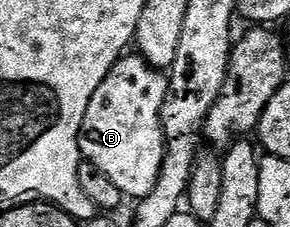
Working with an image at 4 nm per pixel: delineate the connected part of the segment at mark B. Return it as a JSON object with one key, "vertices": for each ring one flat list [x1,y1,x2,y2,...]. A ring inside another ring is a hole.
{"vertices":[[123,55,110,68,110,73,100,82,96,94,88,102,88,110,84,114,82,135,80,137,82,155,91,160,116,186,120,186,123,197,143,198,152,194,161,176,162,163,165,160,166,140,162,131,161,108,164,106,167,87,167,77,157,68,151,68,150,63,141,55]]}

